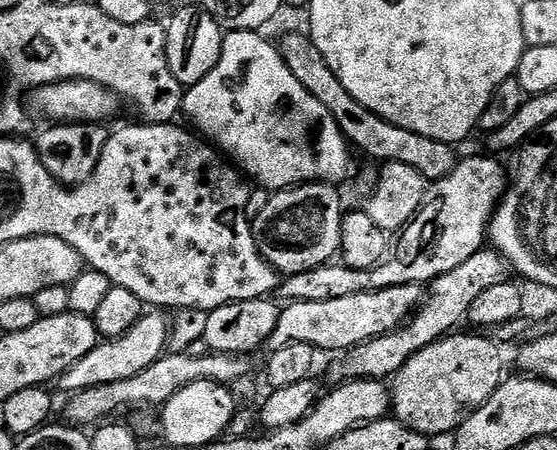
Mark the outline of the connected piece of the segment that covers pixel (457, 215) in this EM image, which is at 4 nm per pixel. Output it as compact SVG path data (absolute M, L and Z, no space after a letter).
M490 154L471 155L468 159L460 158L454 169L441 179L434 180L427 188L423 203L415 218L403 228L399 239L399 259L388 257L368 271L354 271L342 265L324 265L314 267L311 271L288 275L280 282L277 292L278 298L287 303L300 303L301 301L329 301L333 297L349 297L362 291L380 291L397 285L430 284L432 279L439 275L457 269L457 265L465 265L473 253L484 250L489 239L491 216L499 206L500 198L506 188L509 178L508 172Z

